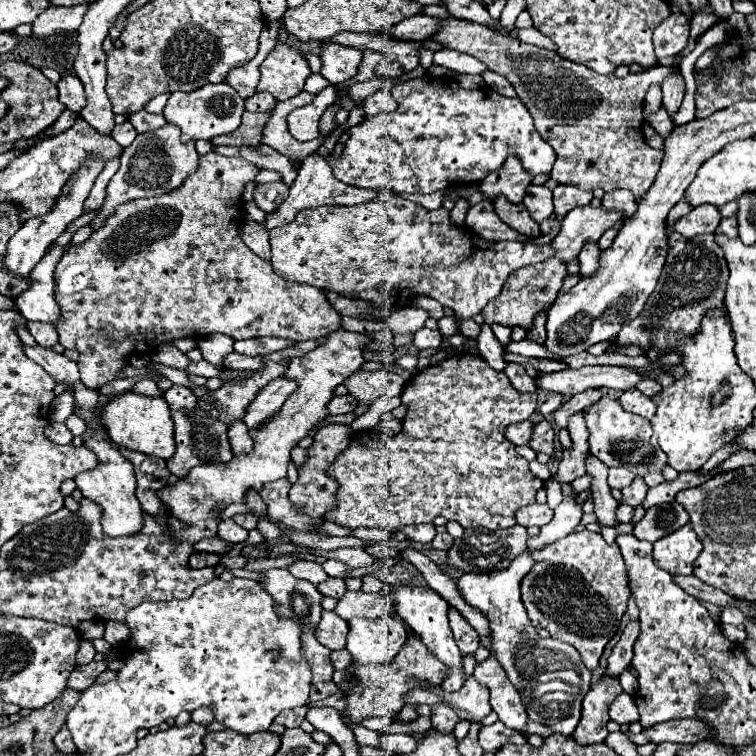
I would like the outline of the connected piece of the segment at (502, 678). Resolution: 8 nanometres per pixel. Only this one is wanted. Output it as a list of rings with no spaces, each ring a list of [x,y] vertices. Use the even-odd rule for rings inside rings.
[[[488,656],[484,662],[476,664],[472,674],[480,684],[486,684],[490,690],[490,706],[498,714],[500,722],[504,722],[508,728],[516,728],[526,734],[526,710],[522,706],[520,692],[514,688],[514,684],[508,680],[506,672],[502,672],[502,666],[494,656]]]

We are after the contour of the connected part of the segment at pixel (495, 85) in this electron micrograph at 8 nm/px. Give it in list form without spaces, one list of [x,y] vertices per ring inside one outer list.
[[[487,70],[482,74],[482,77],[486,87],[490,88],[490,90],[494,90],[494,92],[498,92],[498,94],[502,94],[503,96],[517,96],[514,87],[504,78],[504,76]]]

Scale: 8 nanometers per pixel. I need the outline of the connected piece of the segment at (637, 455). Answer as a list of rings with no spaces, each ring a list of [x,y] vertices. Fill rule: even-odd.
[[[602,396],[596,404],[584,410],[586,414],[586,424],[588,424],[588,444],[590,452],[600,458],[606,466],[624,466],[630,468],[636,476],[646,476],[646,474],[660,474],[666,466],[666,454],[662,448],[658,448],[658,440],[650,428],[650,420],[626,412],[618,400]]]

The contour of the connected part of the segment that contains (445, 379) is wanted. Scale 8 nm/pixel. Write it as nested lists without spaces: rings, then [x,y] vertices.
[[[460,352],[460,354],[454,354],[434,366],[428,366],[426,370],[418,372],[416,376],[416,382],[414,378],[404,386],[404,392],[402,392],[402,404],[408,408],[404,420],[402,420],[402,432],[396,434],[396,436],[386,436],[382,432],[375,432],[374,430],[362,430],[362,432],[356,432],[352,436],[352,444],[348,450],[344,450],[336,460],[334,464],[328,468],[328,472],[338,480],[340,484],[340,490],[338,490],[338,506],[328,512],[324,518],[330,520],[330,522],[336,522],[340,526],[346,526],[346,528],[358,528],[358,526],[368,526],[368,528],[384,528],[388,532],[396,532],[408,524],[422,524],[422,522],[432,522],[436,516],[444,516],[448,520],[456,520],[462,524],[462,528],[476,528],[476,526],[482,526],[482,528],[490,528],[490,530],[500,530],[500,528],[510,528],[516,524],[514,520],[514,512],[522,506],[528,506],[528,504],[534,504],[536,502],[536,492],[538,488],[542,486],[542,480],[536,478],[530,468],[528,468],[528,460],[524,460],[522,456],[516,454],[514,450],[514,444],[508,442],[504,438],[504,430],[508,424],[514,424],[514,422],[522,422],[522,420],[528,420],[530,414],[536,410],[536,402],[538,402],[538,394],[536,392],[518,392],[510,380],[506,378],[504,372],[496,372],[494,368],[488,366],[488,362],[482,358],[482,356],[476,356],[476,354],[470,354],[470,352]]]

